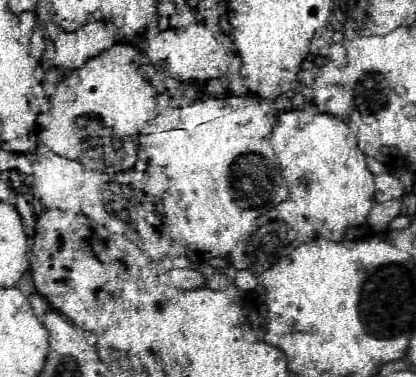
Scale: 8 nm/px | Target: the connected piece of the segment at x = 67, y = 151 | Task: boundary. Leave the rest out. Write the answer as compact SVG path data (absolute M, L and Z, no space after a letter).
M115 43L105 53L89 59L83 67L69 71L57 85L55 93L49 97L49 109L41 119L43 127L43 145L51 149L53 153L79 161L85 169L97 171L97 173L119 173L125 169L131 169L137 161L137 137L143 123L153 115L155 109L155 97L153 87L149 81L139 75L131 67L131 59L137 53L137 49L129 43Z

